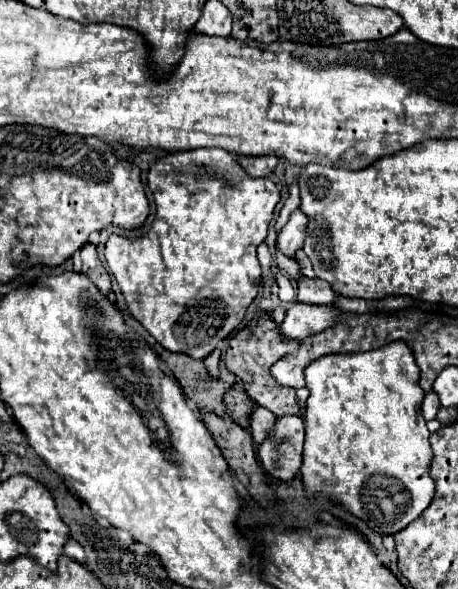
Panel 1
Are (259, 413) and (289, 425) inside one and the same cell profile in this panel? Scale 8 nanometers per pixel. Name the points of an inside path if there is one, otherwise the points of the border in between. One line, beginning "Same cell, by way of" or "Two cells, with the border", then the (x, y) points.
Two cells, with the border (256, 446), (262, 444), (268, 437), (268, 434), (274, 429), (277, 417)

